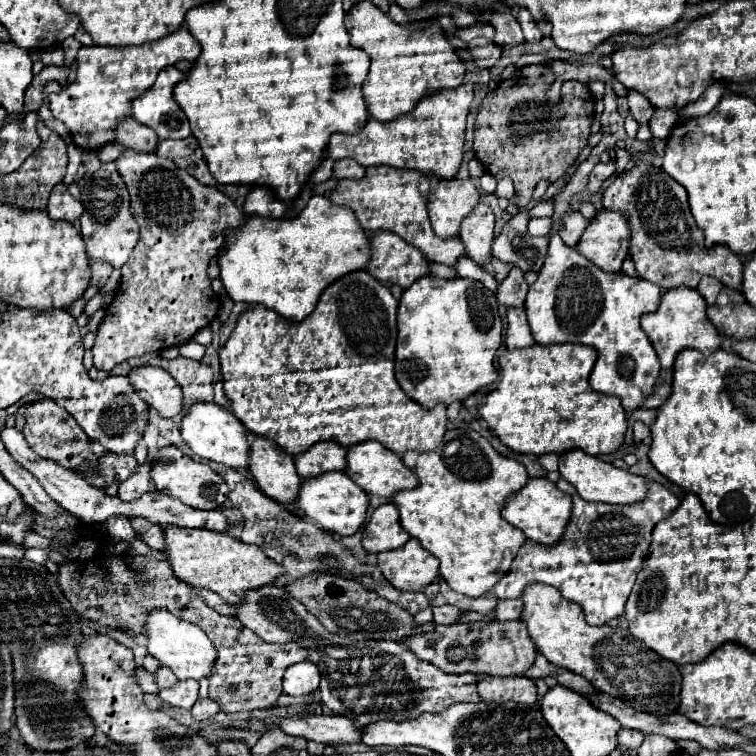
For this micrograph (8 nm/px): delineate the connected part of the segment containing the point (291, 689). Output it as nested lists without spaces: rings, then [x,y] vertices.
[[[310,661],[296,663],[288,667],[288,671],[284,673],[284,693],[292,697],[300,697],[316,691],[318,683],[320,683],[320,671]]]

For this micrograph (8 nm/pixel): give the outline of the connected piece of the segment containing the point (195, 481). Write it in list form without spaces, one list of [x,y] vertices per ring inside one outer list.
[[[162,447],[152,459],[152,479],[156,489],[166,491],[168,495],[180,499],[182,503],[196,507],[196,509],[218,509],[228,501],[228,485],[214,473],[206,463],[192,461],[184,451],[178,447]]]

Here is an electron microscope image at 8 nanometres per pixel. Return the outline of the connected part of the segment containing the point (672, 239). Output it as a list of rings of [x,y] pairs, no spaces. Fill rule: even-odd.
[[[646,163],[634,165],[630,171],[616,177],[602,195],[604,207],[626,213],[628,223],[632,225],[630,259],[634,261],[636,271],[642,279],[652,281],[662,289],[694,289],[704,275],[710,275],[726,287],[732,287],[736,291],[742,289],[742,259],[738,259],[724,245],[716,245],[710,249],[704,247],[704,233],[692,219],[688,195],[680,183],[670,179],[668,173]]]

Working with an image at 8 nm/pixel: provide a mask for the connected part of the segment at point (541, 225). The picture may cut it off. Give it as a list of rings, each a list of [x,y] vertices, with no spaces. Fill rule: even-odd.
[[[542,217],[542,219],[532,219],[530,223],[528,223],[528,231],[530,231],[530,235],[542,235],[542,237],[546,237],[548,233],[550,233],[550,229],[552,229],[552,219],[550,217]]]

